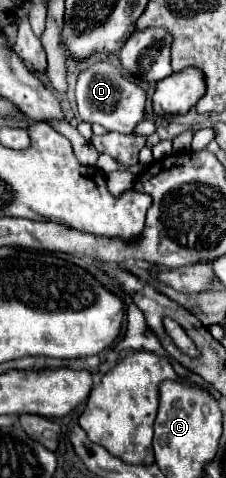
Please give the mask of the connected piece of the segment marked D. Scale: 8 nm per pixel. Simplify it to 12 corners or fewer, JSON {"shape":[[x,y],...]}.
{"shape":[[94,62],[78,74],[84,122],[132,134],[146,92],[118,66]]}

